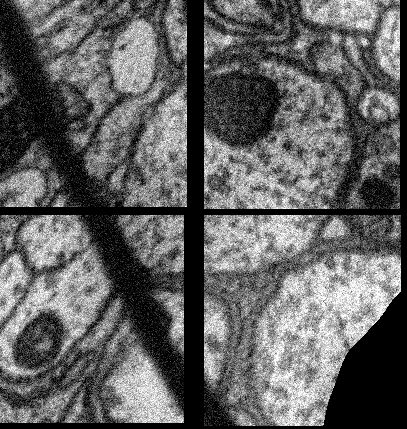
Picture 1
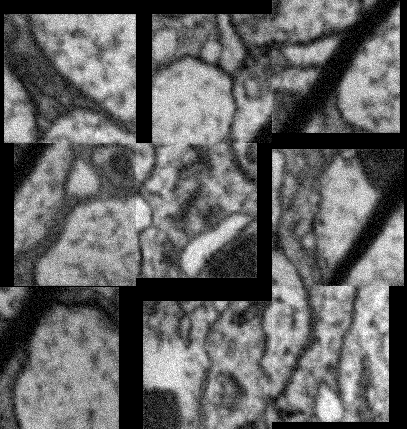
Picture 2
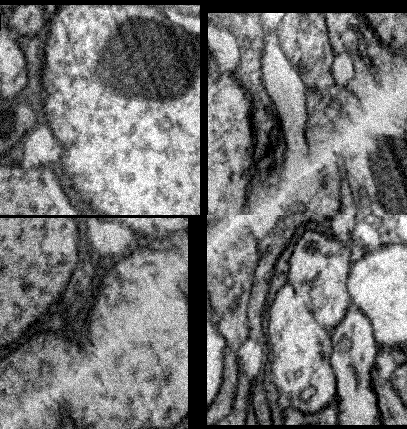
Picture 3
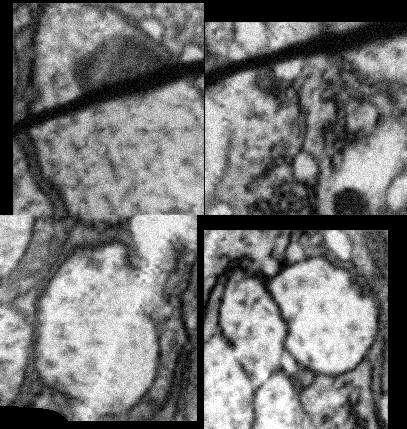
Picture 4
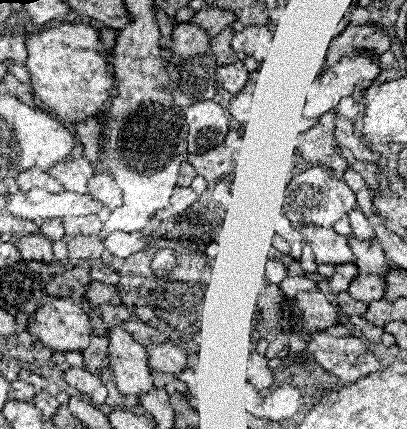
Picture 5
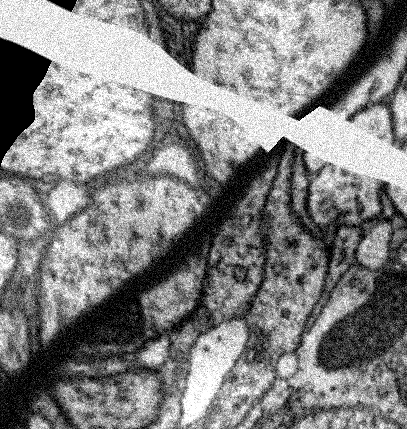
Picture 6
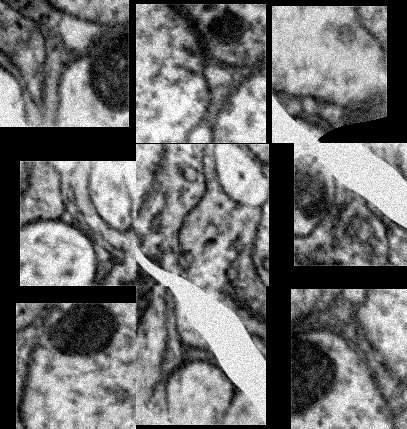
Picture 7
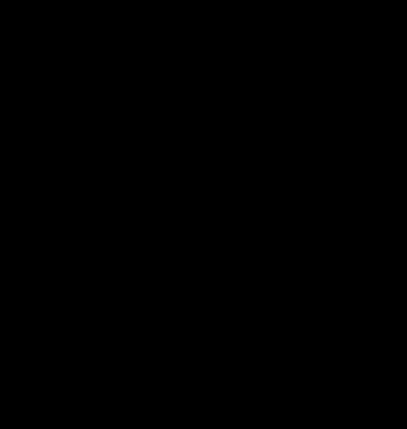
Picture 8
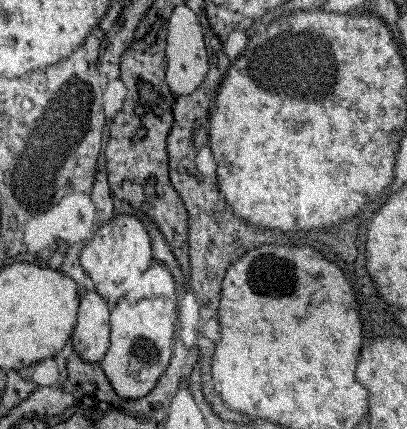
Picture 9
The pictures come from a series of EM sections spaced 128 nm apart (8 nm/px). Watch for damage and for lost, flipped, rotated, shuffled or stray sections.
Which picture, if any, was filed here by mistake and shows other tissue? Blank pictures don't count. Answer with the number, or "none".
5

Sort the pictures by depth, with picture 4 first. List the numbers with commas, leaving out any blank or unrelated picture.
4, 2, 3, 6, 9, 1, 7

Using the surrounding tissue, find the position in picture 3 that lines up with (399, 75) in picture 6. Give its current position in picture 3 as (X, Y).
(329, 336)

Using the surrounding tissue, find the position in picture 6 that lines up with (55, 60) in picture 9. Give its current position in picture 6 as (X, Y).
(331, 411)

